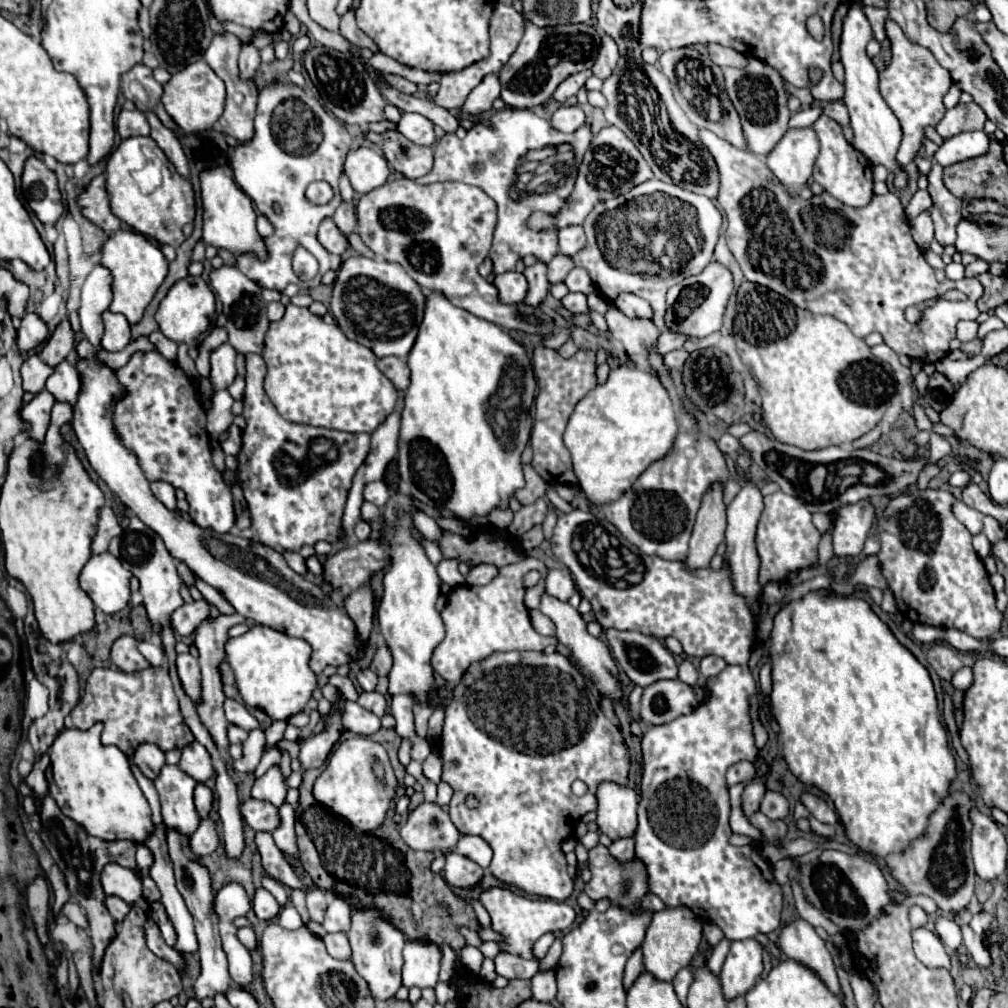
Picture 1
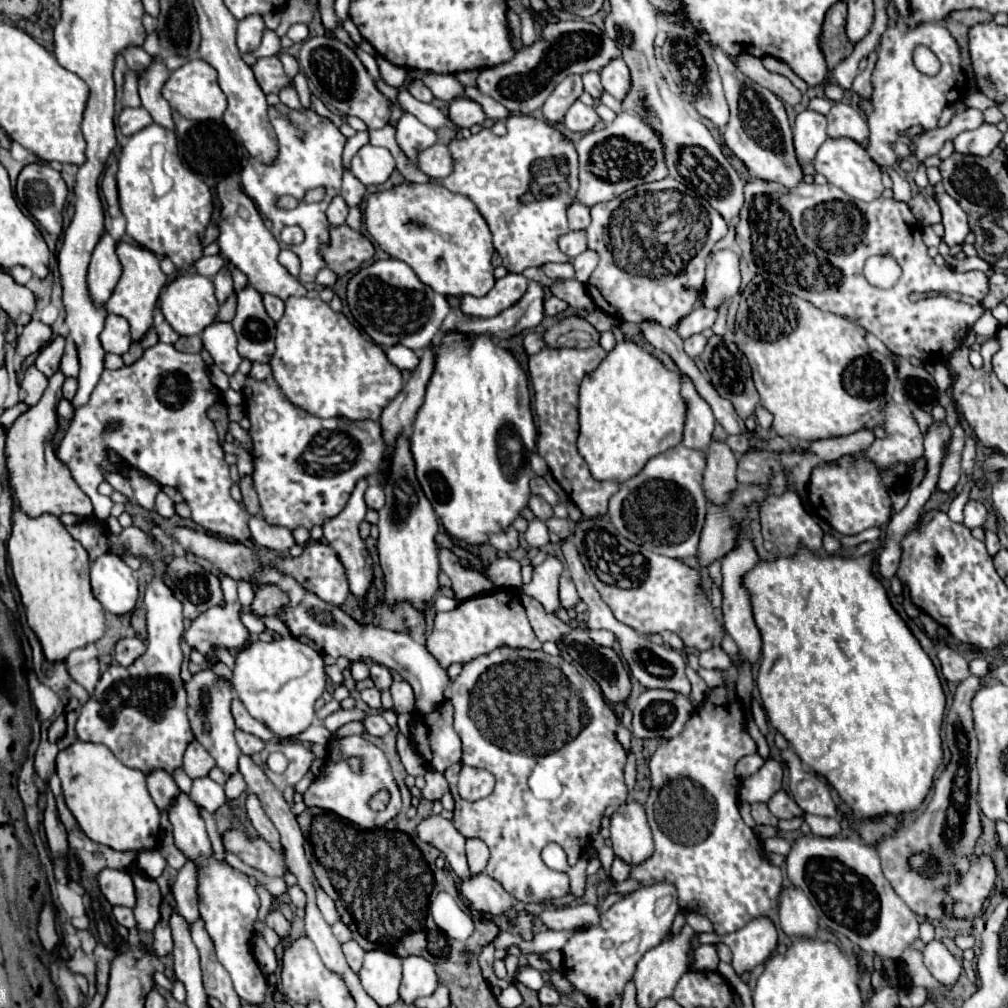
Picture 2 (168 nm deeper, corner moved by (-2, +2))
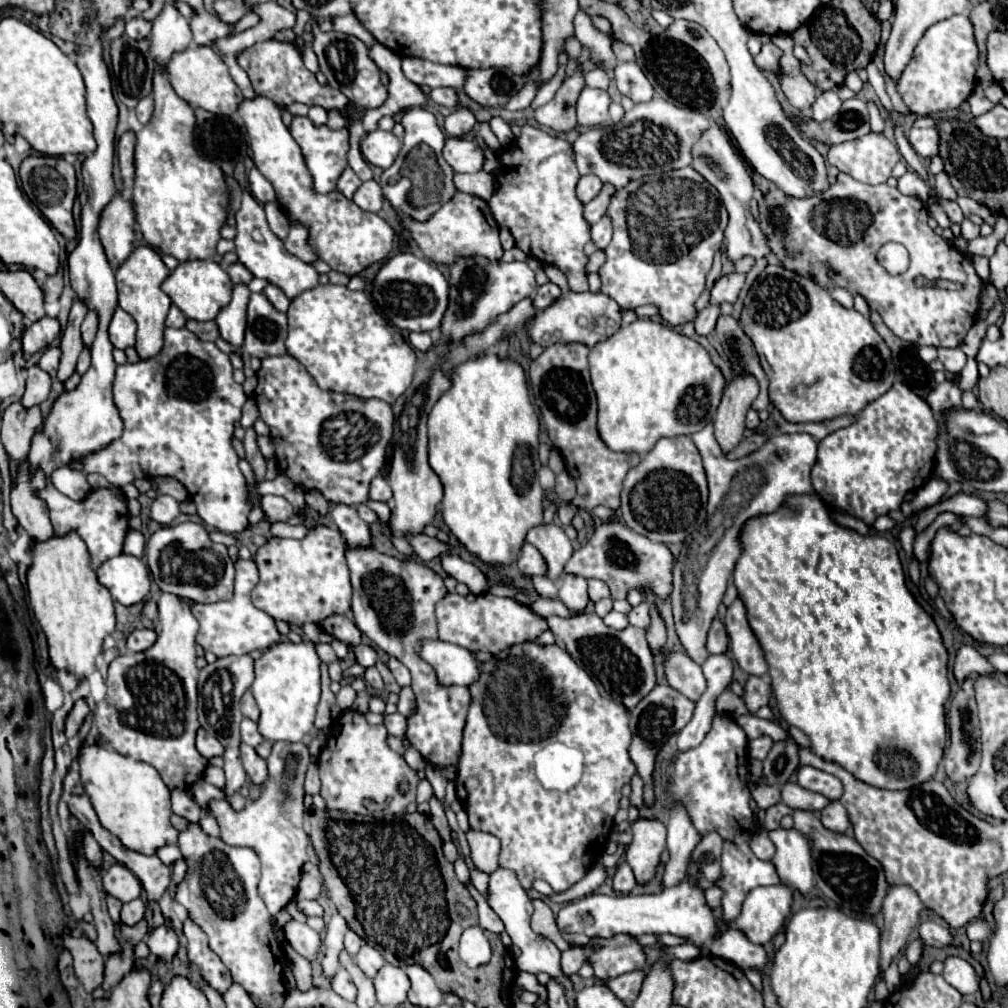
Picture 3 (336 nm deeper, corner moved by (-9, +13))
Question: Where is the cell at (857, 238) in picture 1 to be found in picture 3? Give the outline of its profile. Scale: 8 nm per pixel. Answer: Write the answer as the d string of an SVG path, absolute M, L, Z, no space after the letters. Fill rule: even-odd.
M839 174L837 184L815 198L787 198L779 188L769 190L769 194L765 194L759 202L759 218L761 230L767 234L773 254L787 270L811 274L823 288L841 286L851 294L861 294L869 308L877 310L885 326L901 340L915 346L957 348L967 336L969 328L975 324L983 282L971 266L971 260L967 260L967 256L961 254L951 242L945 242L929 228L929 212L919 198L905 196L887 184L869 186L853 180L847 174ZM887 242L901 242L909 250L909 268L899 276L891 276L877 262L877 252ZM955 282L961 284L960 290L955 289Z

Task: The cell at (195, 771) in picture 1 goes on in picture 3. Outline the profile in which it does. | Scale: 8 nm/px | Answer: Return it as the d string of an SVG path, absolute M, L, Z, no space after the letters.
M203 728L197 732L197 750L205 756L205 758L213 758L213 756L223 756L223 752L225 752L225 748L223 748L223 744L215 738L215 736L211 736L211 734L207 734Z

